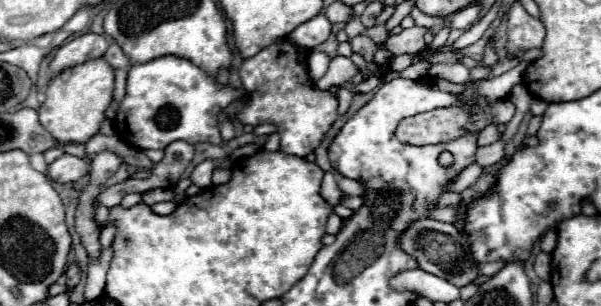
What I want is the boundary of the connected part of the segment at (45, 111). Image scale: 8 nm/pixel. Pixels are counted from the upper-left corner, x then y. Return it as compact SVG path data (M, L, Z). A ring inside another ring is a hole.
M89 60L85 64L67 68L49 82L47 100L39 108L39 120L43 128L59 144L85 144L97 132L105 120L105 110L113 100L113 68L103 60Z

